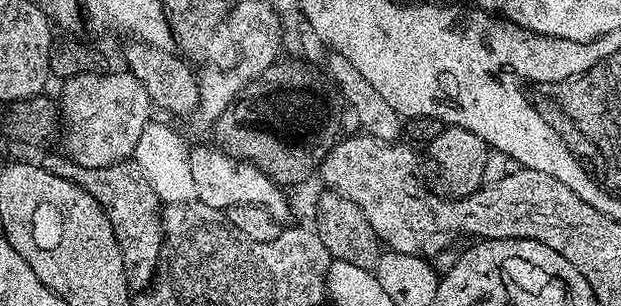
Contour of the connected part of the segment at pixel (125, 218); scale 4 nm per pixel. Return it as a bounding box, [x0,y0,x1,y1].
[40,154,164,290]

